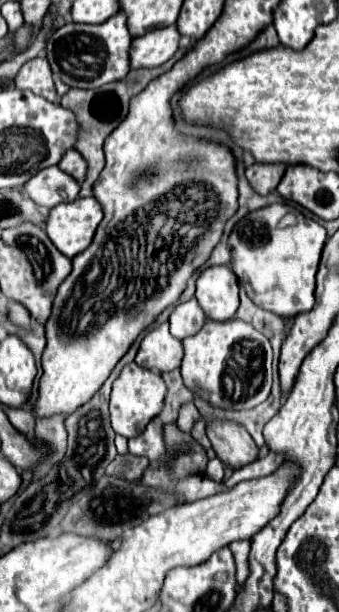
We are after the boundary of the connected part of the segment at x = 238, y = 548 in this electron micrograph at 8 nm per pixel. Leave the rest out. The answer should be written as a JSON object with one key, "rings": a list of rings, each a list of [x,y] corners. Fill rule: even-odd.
{"rings":[[[232,541],[230,549],[234,553],[234,557],[238,559],[238,585],[244,583],[244,579],[248,577],[248,551],[250,551],[250,541]]]}

